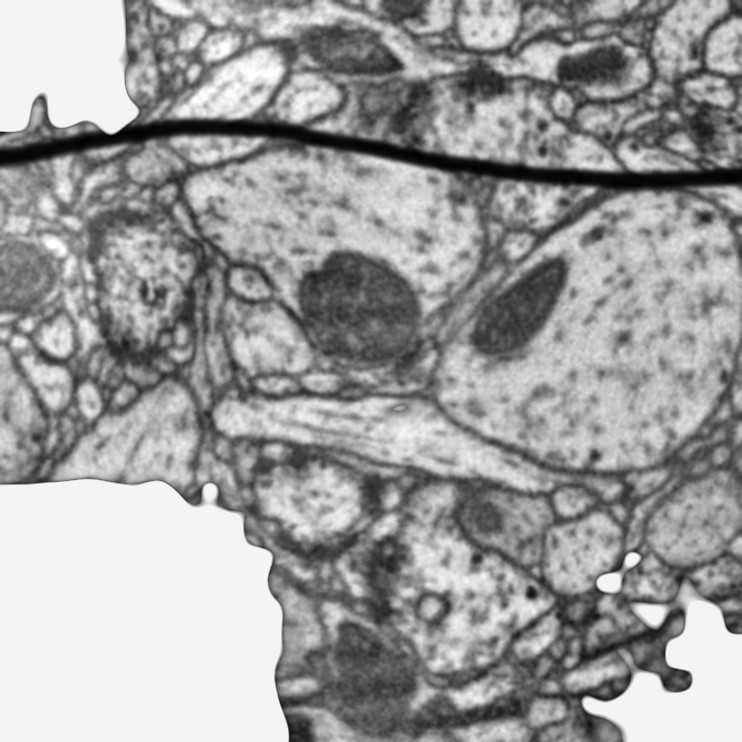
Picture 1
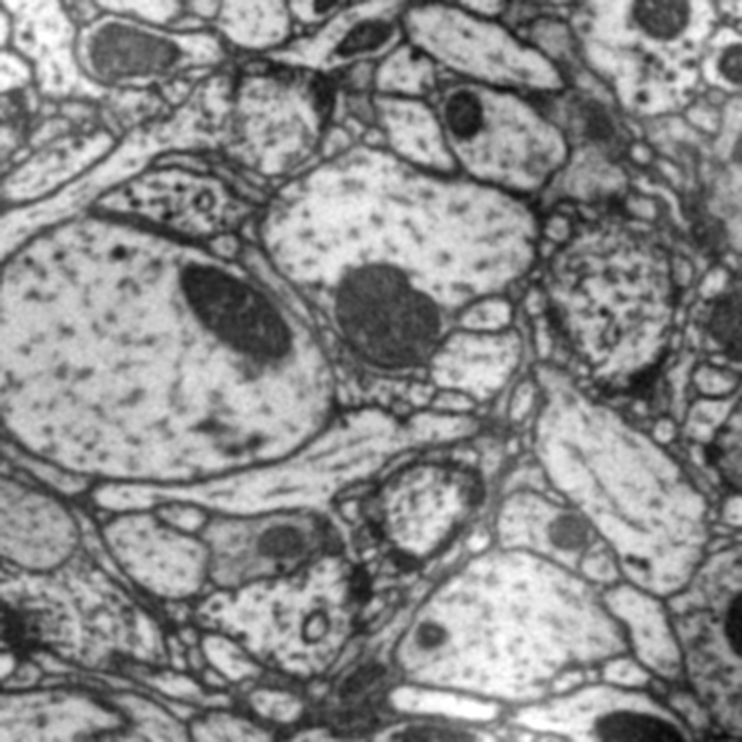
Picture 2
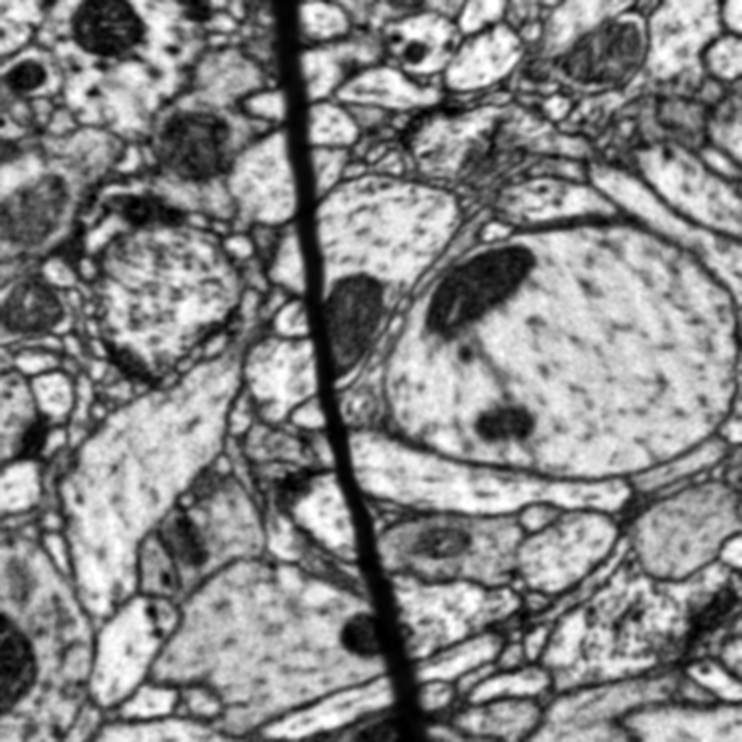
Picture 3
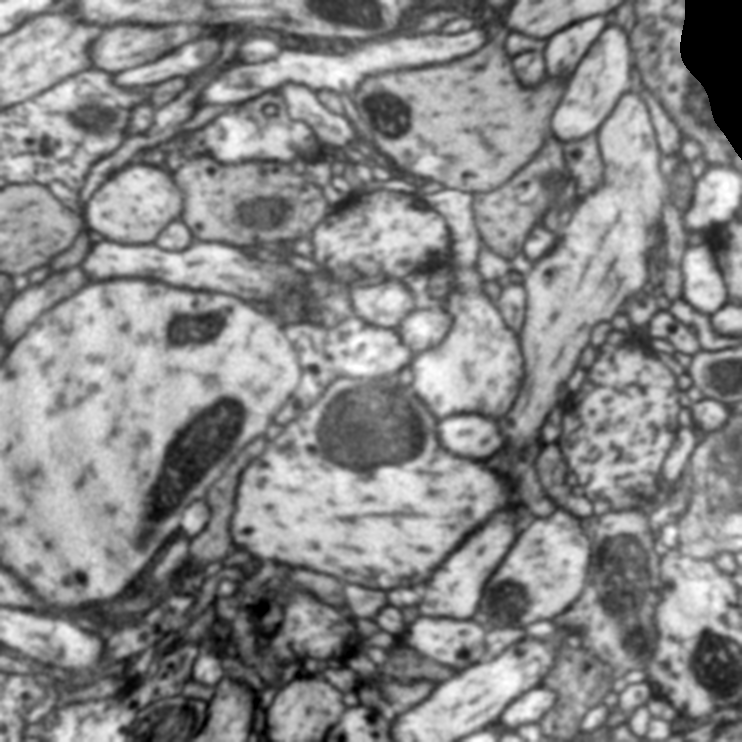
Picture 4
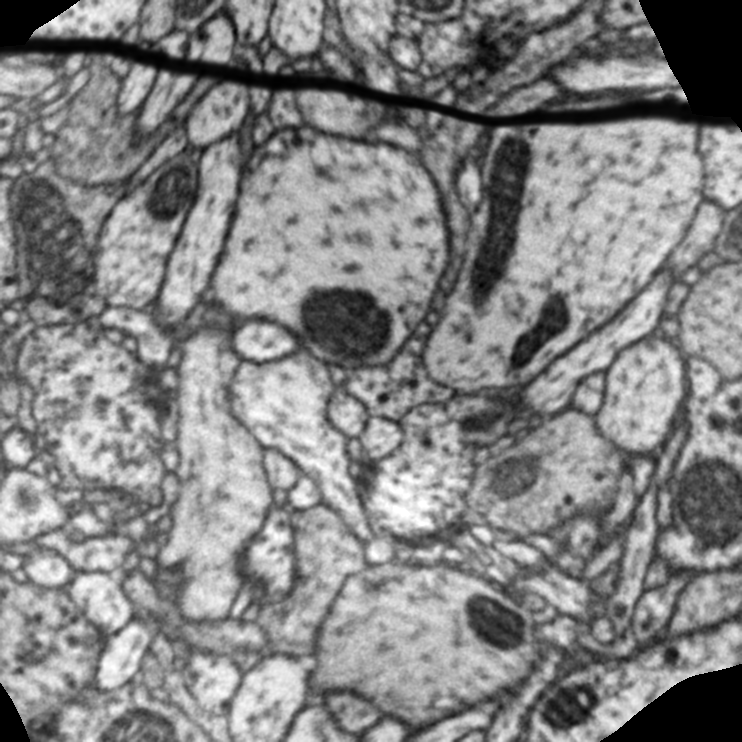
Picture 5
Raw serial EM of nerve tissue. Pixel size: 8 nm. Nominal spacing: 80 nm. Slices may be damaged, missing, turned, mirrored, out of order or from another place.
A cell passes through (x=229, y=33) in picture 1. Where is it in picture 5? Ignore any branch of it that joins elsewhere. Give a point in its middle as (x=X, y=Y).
(x=140, y=81)

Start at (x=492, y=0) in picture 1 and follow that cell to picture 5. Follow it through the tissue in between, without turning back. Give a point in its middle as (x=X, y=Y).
(x=296, y=23)

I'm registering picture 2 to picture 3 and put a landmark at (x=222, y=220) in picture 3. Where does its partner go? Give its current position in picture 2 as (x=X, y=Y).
(x=571, y=197)

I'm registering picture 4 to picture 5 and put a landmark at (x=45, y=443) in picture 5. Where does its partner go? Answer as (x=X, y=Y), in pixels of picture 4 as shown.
(x=682, y=409)

